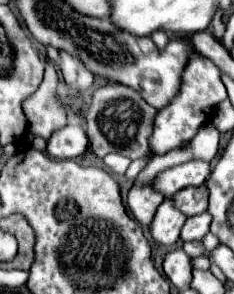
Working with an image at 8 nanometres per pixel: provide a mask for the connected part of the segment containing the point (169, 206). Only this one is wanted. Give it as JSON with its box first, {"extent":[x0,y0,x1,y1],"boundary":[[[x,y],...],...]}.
{"extent":[150,197,188,245],"boundary":[[[166,197],[160,207],[158,207],[158,213],[150,225],[150,233],[154,237],[156,243],[160,245],[174,245],[180,237],[180,229],[184,227],[184,221],[188,217],[184,217],[184,213],[180,213],[176,207],[174,207],[174,201],[172,197]]]}

